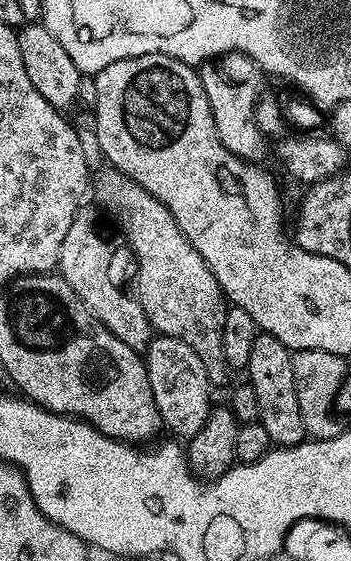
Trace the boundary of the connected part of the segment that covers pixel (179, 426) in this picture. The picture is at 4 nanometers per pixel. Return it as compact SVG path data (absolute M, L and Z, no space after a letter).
M159 334L151 338L144 358L148 369L148 385L152 385L152 397L156 397L156 409L160 409L163 428L174 434L171 436L188 441L200 433L200 429L204 429L204 421L208 421L212 410L212 385L208 381L204 361L200 361L200 357L196 357L196 352L184 341Z

